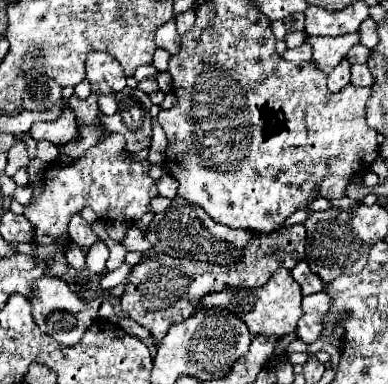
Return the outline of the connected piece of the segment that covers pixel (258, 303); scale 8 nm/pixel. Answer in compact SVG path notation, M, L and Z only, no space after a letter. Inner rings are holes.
M278 267L274 271L274 275L268 279L268 283L262 287L256 287L256 289L242 287L242 289L234 289L234 291L230 287L222 293L206 295L202 299L204 307L226 307L228 311L236 313L248 325L252 335L276 335L276 337L296 331L296 323L298 323L300 315L304 313L300 303L302 303L300 285L294 281L292 273L286 267Z

